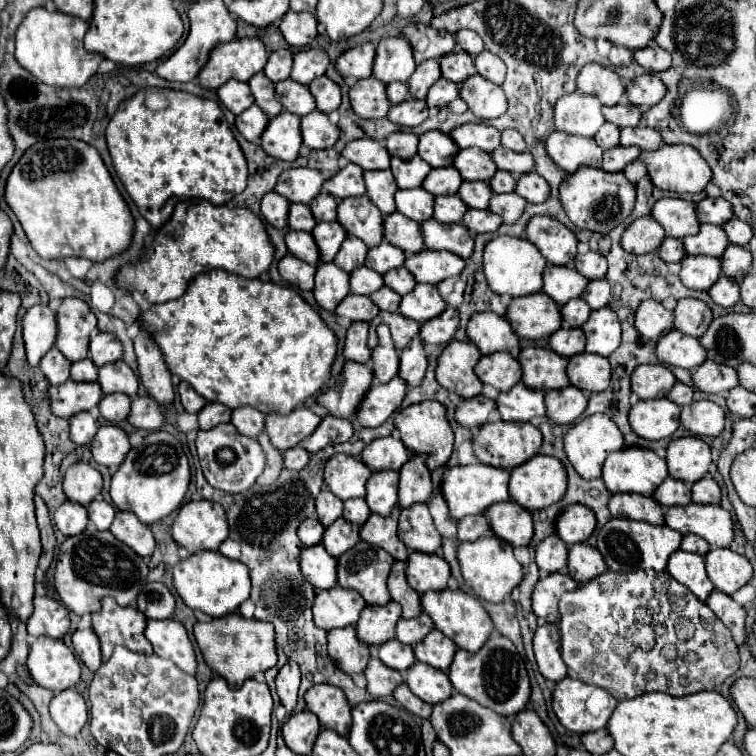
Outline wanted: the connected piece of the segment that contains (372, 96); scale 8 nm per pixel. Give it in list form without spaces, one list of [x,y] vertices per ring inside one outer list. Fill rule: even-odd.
[[[375,77],[357,81],[349,91],[353,111],[363,119],[385,117],[387,111],[391,109],[391,101],[387,99],[385,89],[387,89],[387,85],[379,83],[379,79],[375,79]]]

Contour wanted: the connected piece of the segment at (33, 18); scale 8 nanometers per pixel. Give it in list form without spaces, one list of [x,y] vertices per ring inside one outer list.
[[[33,9],[23,19],[15,35],[15,59],[21,67],[31,71],[39,81],[53,87],[83,87],[99,69],[103,55],[89,53],[83,47],[83,37],[89,23],[65,13],[49,13],[47,9]]]

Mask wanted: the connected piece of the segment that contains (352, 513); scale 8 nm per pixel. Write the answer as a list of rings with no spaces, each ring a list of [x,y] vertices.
[[[349,499],[345,503],[345,511],[343,511],[343,517],[355,525],[363,525],[371,515],[371,509],[367,507],[365,499]]]

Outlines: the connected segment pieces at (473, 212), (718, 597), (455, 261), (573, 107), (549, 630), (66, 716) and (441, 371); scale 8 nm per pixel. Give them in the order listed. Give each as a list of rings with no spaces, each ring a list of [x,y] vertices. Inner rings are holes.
[[[469,209],[463,217],[463,223],[467,225],[467,229],[473,233],[473,235],[479,235],[479,233],[491,233],[491,231],[497,231],[499,225],[503,223],[503,219],[499,219],[499,215],[491,213],[491,211],[479,211],[479,209]]]
[[[713,591],[707,599],[707,605],[733,631],[735,643],[745,645],[745,641],[747,641],[747,631],[745,631],[747,611],[745,611],[745,607],[739,605],[737,601],[733,601],[733,597],[729,597],[721,591]]]
[[[421,251],[407,255],[405,267],[419,283],[437,285],[449,277],[459,275],[465,267],[465,261],[459,259],[459,255],[451,255],[449,251]]]
[[[579,91],[563,95],[555,103],[555,129],[571,135],[595,137],[599,127],[605,123],[601,103],[595,95],[583,95]]]
[[[557,625],[539,627],[539,631],[535,631],[535,637],[533,637],[533,649],[535,649],[535,659],[539,665],[539,671],[545,679],[561,681],[569,675],[567,665],[563,663],[563,659],[559,655],[559,629],[557,629]]]
[[[65,689],[65,691],[57,693],[51,699],[49,711],[51,711],[51,717],[57,723],[57,727],[69,737],[75,737],[89,719],[87,703],[75,689]]]
[[[451,341],[437,363],[437,381],[447,391],[471,399],[481,393],[483,383],[475,375],[475,365],[479,363],[481,353],[473,343]]]

